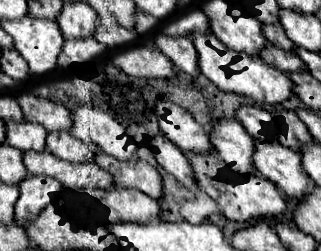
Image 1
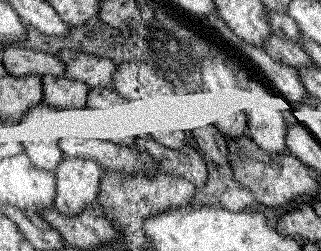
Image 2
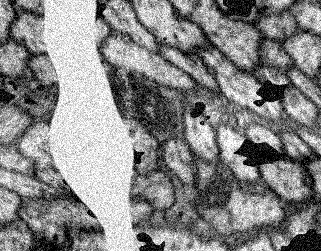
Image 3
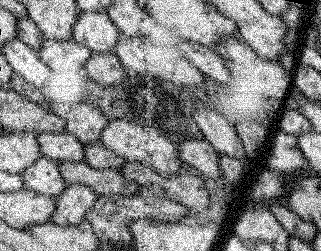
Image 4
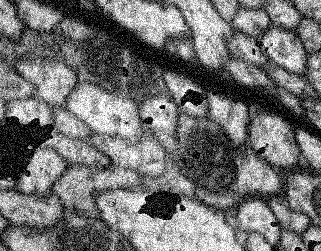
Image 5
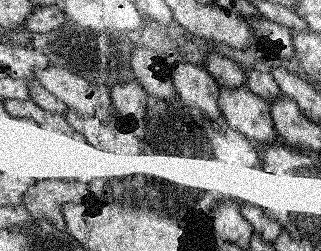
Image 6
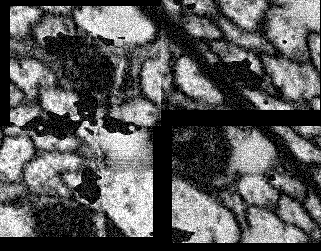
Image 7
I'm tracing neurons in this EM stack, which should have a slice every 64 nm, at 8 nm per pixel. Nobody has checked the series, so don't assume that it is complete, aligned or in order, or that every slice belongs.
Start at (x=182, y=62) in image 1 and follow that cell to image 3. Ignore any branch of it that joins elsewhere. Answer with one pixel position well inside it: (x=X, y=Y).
(x=195, y=67)

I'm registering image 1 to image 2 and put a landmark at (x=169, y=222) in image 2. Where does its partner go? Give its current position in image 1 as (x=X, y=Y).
(x=126, y=227)

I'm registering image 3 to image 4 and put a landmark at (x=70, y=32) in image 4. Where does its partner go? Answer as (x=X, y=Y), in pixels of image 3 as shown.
(x=2, y=24)

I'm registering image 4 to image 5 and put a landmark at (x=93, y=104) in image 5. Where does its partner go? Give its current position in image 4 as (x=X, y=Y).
(x=119, y=132)

